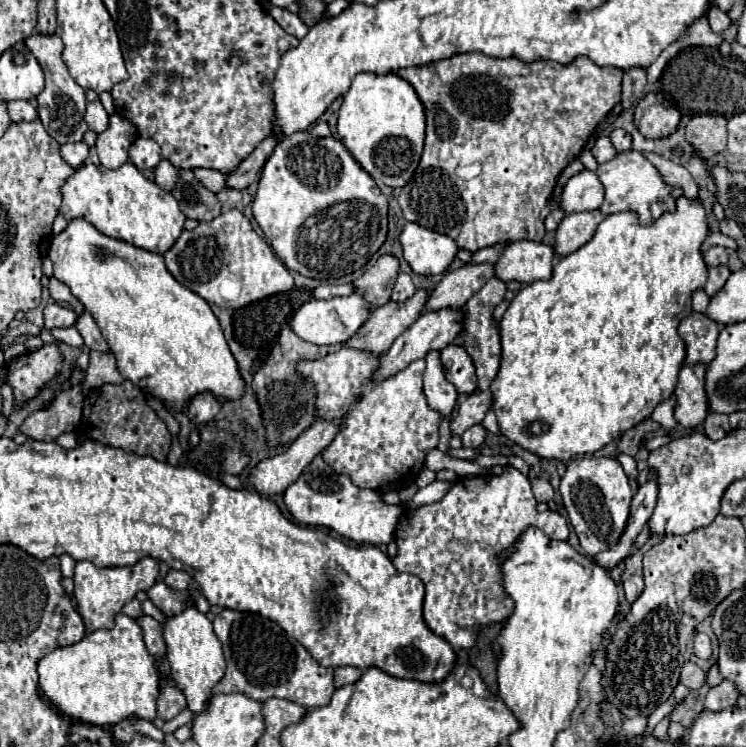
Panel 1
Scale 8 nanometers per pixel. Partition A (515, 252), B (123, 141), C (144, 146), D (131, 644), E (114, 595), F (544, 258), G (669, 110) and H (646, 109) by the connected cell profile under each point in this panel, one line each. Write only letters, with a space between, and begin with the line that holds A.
A F
B
C
D
E
G H

